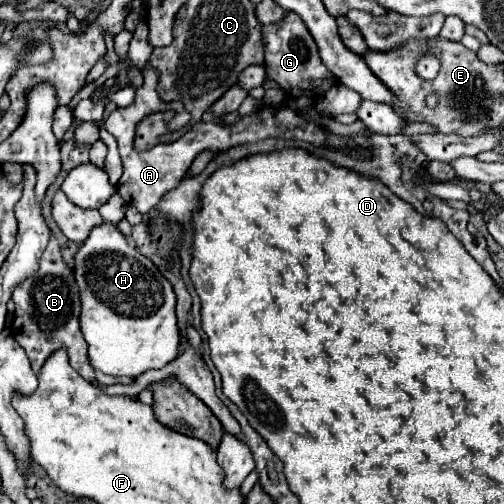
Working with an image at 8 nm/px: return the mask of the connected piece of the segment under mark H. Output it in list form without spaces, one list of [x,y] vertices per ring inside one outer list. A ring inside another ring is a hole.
[[[102,222],[92,228],[90,236],[74,254],[74,278],[80,288],[80,328],[88,342],[90,364],[108,376],[140,376],[150,368],[164,368],[178,356],[178,326],[176,326],[176,296],[170,282],[160,270],[138,252],[136,246],[112,222]]]

